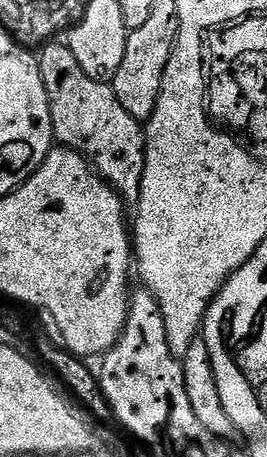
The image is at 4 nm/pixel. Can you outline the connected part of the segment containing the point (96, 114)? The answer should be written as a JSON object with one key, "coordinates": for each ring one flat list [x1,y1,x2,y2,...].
{"coordinates":[[52,40,39,51,40,74,48,89,48,107,52,132,61,147,79,150,121,199,140,197,140,181,144,175,145,131,134,116,122,108,111,85,90,80,74,60,74,52,63,41]]}

